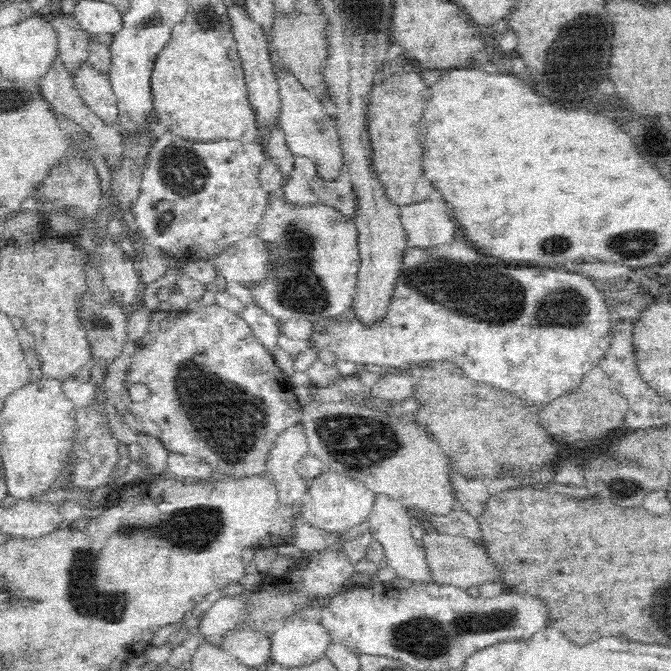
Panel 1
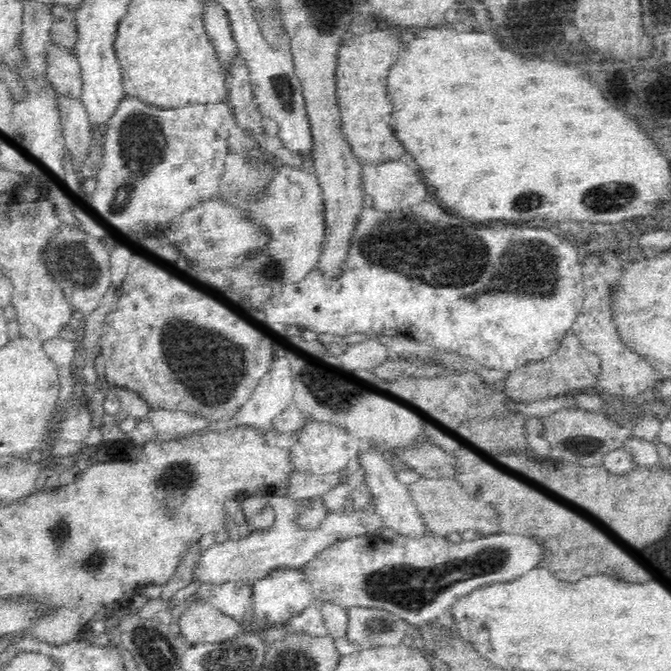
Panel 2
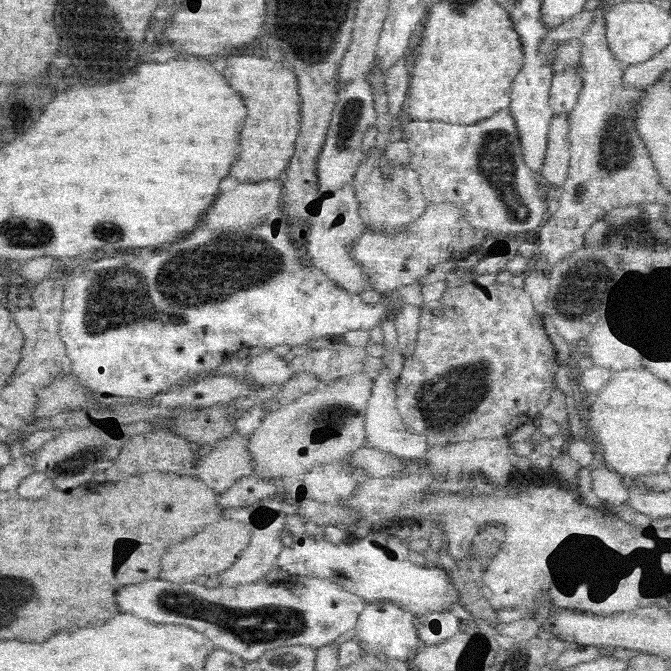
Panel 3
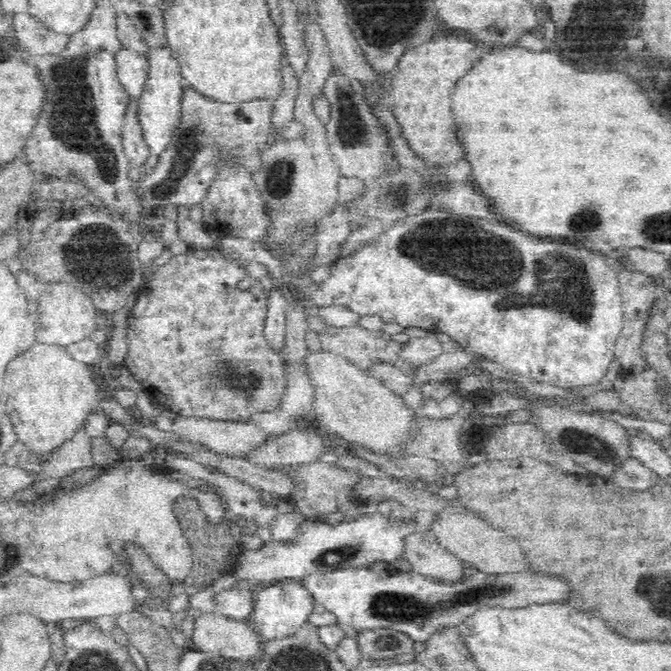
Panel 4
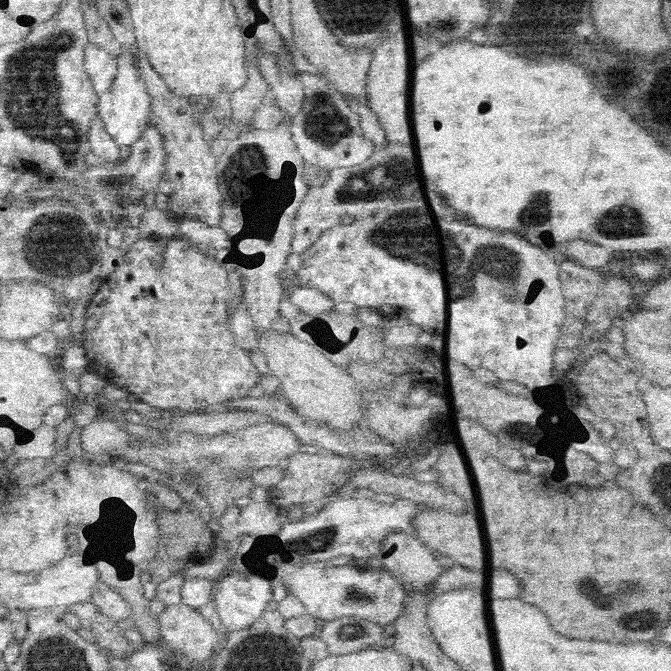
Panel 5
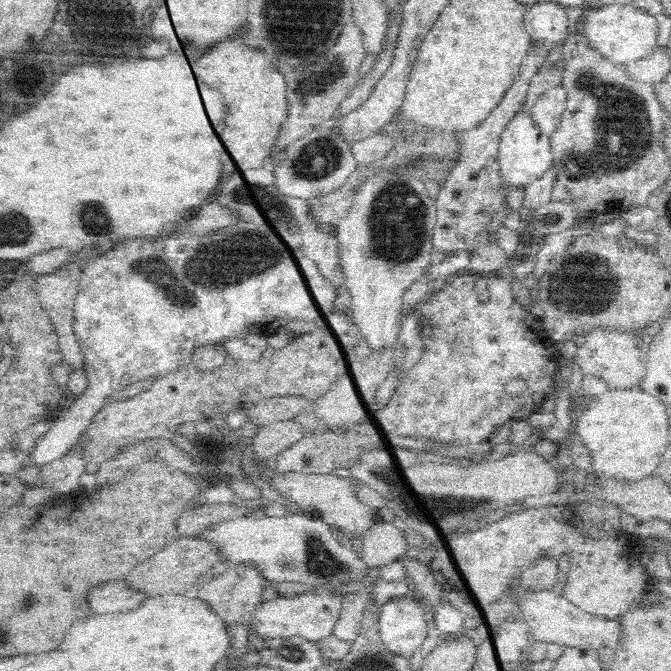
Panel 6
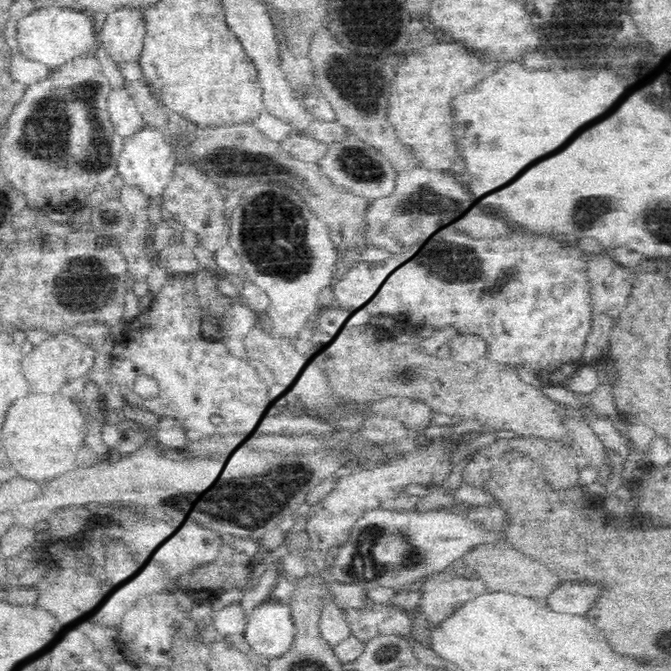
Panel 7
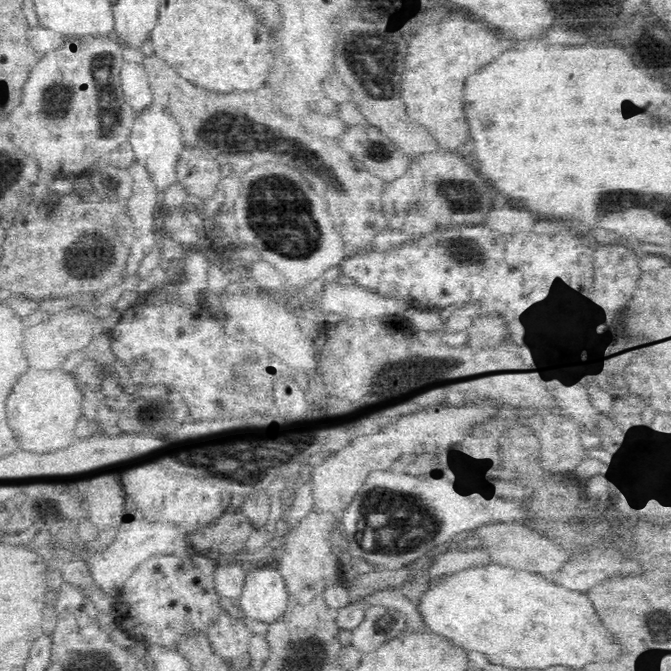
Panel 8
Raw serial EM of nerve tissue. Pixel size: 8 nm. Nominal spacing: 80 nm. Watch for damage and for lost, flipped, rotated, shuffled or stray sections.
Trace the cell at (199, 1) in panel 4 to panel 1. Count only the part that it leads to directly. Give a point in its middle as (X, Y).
(194, 96)

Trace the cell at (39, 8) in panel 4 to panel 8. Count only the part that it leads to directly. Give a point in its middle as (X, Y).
(75, 8)

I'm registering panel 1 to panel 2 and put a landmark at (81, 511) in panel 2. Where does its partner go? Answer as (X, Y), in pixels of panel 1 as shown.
(101, 552)

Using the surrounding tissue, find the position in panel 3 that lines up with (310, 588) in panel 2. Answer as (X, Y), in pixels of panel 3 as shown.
(355, 622)

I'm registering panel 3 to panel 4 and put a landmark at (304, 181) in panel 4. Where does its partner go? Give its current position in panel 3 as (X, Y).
(384, 201)

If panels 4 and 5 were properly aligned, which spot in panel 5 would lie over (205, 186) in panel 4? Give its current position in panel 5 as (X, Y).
(169, 176)

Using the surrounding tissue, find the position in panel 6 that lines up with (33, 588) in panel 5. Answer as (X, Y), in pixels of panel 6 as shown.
(592, 630)

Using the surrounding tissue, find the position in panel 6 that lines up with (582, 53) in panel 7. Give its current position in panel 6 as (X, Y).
(103, 40)

